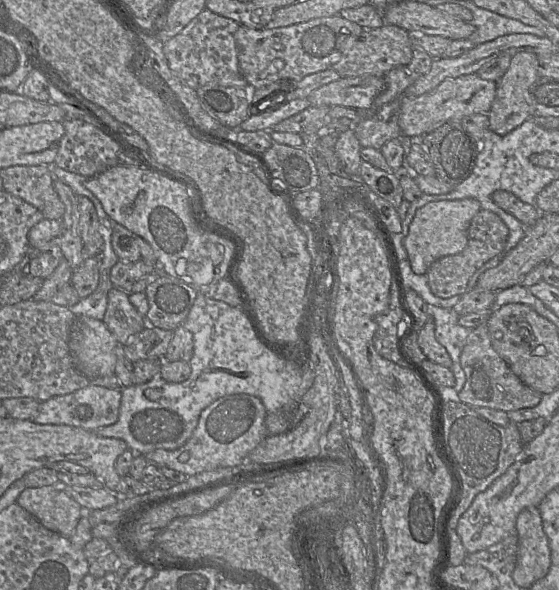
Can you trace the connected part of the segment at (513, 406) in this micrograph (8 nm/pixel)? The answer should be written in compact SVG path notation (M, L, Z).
M486 323L477 326L468 335L461 351L460 364L466 380L458 397L460 402L472 408L490 408L508 412L532 408L541 401L542 394L522 383L493 349Z

